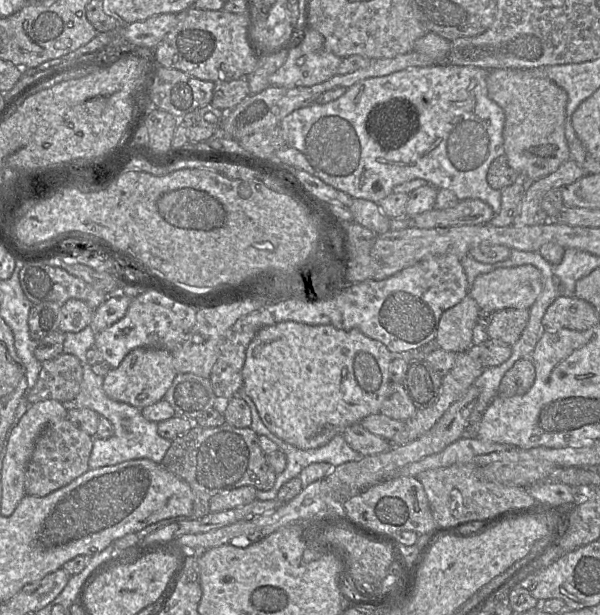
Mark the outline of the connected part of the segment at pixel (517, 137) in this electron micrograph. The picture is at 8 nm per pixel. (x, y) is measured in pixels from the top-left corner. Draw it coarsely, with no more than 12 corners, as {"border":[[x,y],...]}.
{"border":[[527,69],[488,71],[504,153],[523,179],[571,159],[567,92]]}

